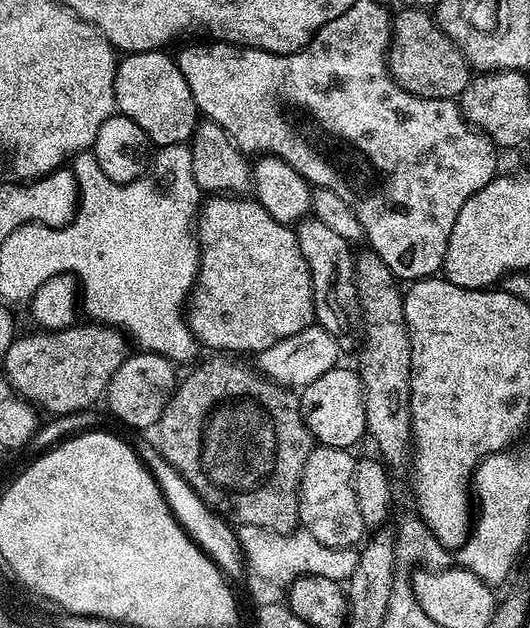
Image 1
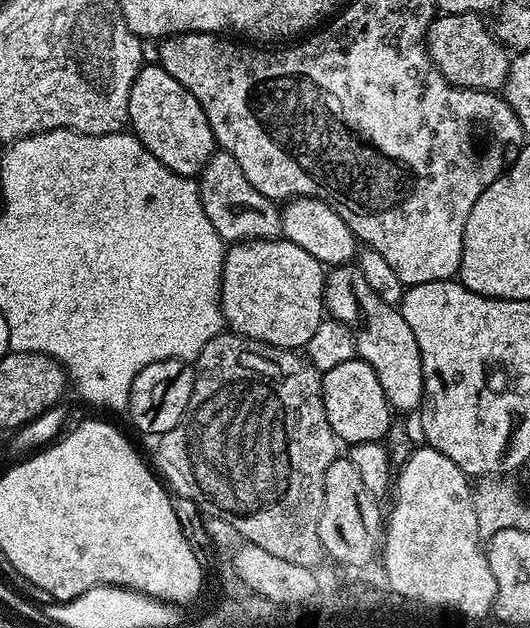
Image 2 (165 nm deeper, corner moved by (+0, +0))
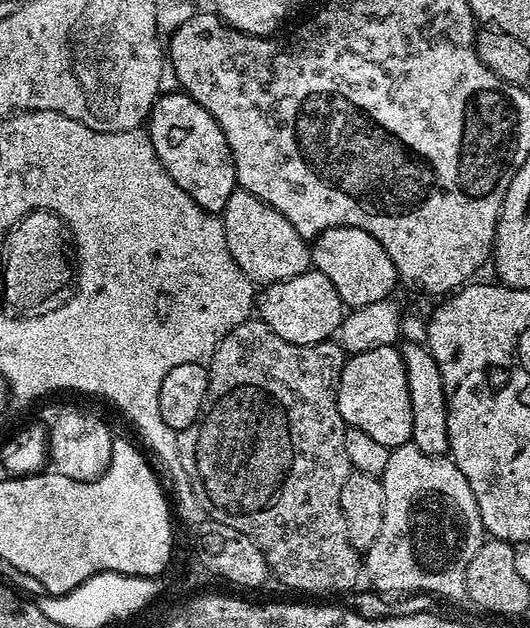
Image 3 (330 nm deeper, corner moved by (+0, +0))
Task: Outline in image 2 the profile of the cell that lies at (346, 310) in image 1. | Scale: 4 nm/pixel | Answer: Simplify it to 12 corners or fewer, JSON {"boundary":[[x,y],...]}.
{"boundary":[[352,262],[325,275],[324,307],[356,331],[397,413],[425,393],[420,343]]}

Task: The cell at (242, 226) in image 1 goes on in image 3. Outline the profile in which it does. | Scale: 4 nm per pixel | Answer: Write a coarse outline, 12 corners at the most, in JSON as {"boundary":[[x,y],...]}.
{"boundary":[[315,270],[267,285],[259,319],[291,344],[332,340],[346,313]]}

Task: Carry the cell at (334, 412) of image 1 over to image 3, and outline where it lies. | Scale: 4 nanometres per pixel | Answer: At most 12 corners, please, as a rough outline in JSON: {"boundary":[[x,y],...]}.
{"boundary":[[401,349],[349,355],[336,382],[347,427],[389,450],[412,438]]}

